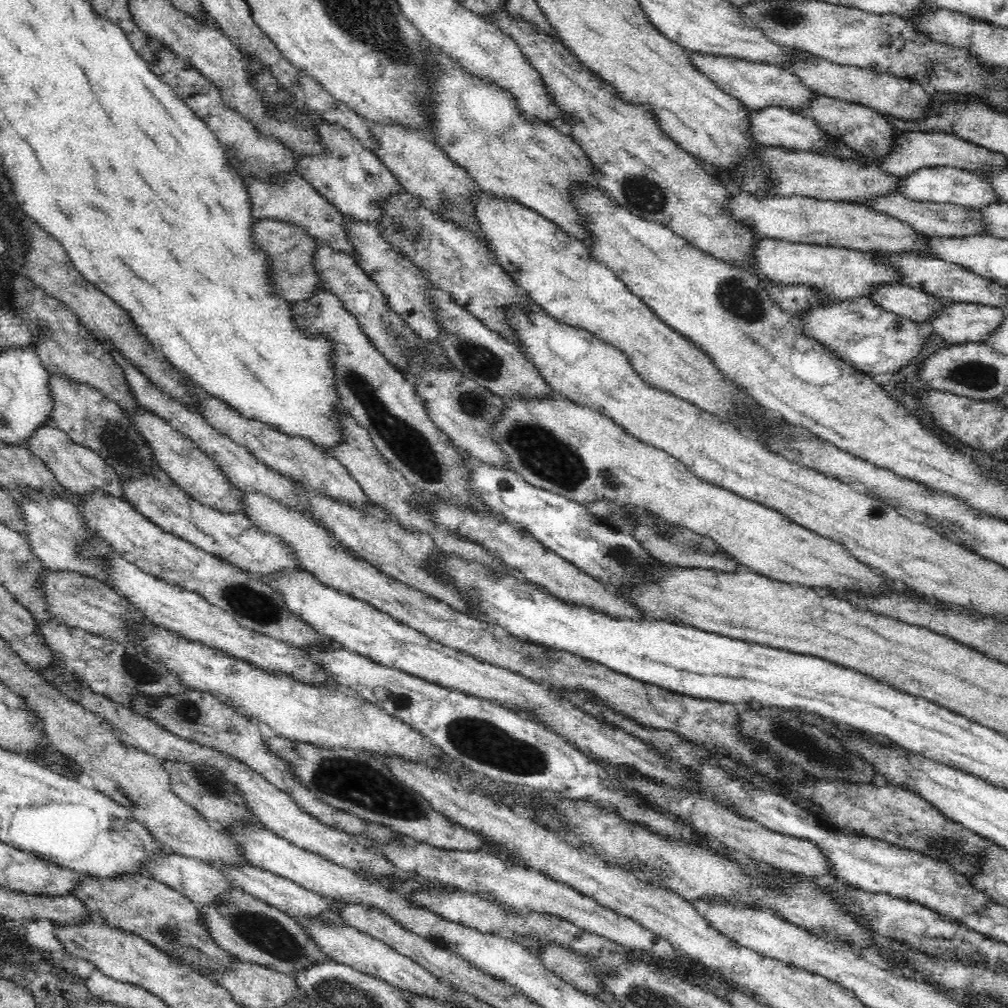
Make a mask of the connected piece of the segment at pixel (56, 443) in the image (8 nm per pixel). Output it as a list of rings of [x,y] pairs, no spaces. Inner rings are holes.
[[[50,421],[40,424],[28,438],[26,445],[50,471],[55,474],[62,487],[72,490],[74,495],[92,493],[94,489],[106,490],[110,495],[122,499],[123,483],[118,473],[97,452],[91,448],[74,442],[63,430],[51,424]]]

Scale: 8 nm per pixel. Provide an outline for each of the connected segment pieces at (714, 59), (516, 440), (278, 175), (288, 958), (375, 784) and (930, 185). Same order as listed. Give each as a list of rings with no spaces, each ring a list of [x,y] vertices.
[[[695,51],[689,52],[688,57],[694,68],[708,76],[718,89],[722,89],[722,92],[738,99],[748,109],[756,110],[756,108],[770,106],[794,109],[804,106],[812,96],[820,95],[805,88],[796,76],[774,64],[752,62],[732,56],[706,55]]]
[[[512,394],[500,397],[502,410],[488,426],[488,435],[504,453],[506,468],[536,488],[554,492],[582,505],[605,499],[620,505],[642,507],[646,512],[666,520],[668,524],[710,537],[714,543],[719,544],[721,551],[740,566],[791,585],[804,585],[813,589],[847,588],[859,592],[880,592],[886,584],[887,577],[854,559],[839,542],[803,528],[773,508],[764,507],[732,493],[731,490],[700,480],[699,474],[692,472],[683,462],[662,449],[638,440],[611,418],[593,408],[580,406],[557,395],[525,398]]]
[[[296,171],[274,172],[266,178],[259,178],[255,174],[241,176],[242,183],[246,185],[248,197],[250,197],[250,211],[254,219],[274,219],[288,222],[296,227],[306,229],[308,234],[317,240],[330,243],[332,248],[341,250],[352,256],[354,247],[348,243],[342,223],[342,213],[328,200],[320,195],[304,177],[296,174]]]
[[[231,887],[224,894],[218,894],[216,900],[195,906],[200,913],[202,927],[210,933],[212,941],[229,952],[232,957],[260,964],[284,975],[305,968],[314,963],[314,960],[326,958],[293,917],[244,892],[241,888]]]
[[[270,734],[262,741],[264,741],[264,749],[268,749],[270,753],[274,753],[281,760],[284,760],[289,765],[288,769],[294,773],[294,777],[308,791],[338,810],[352,813],[365,821],[384,825],[392,829],[392,831],[396,831],[400,835],[410,837],[416,841],[435,847],[444,847],[446,850],[480,850],[480,848],[485,848],[485,846],[482,846],[480,835],[476,835],[476,833],[472,833],[472,831],[452,823],[442,813],[436,812],[431,804],[421,794],[418,794],[418,791],[410,788],[410,785],[404,784],[399,778],[396,778],[394,773],[381,760],[378,760],[376,756],[369,756],[360,752],[355,753],[348,749],[320,749],[316,746],[282,739],[276,737],[276,735],[270,736]]]
[[[952,165],[944,166],[924,166],[918,168],[916,172],[910,172],[906,176],[898,177],[896,192],[902,193],[906,198],[920,201],[930,201],[937,203],[952,203],[965,207],[980,208],[988,202],[998,202],[990,183],[978,179],[974,173],[967,169],[956,168]]]

